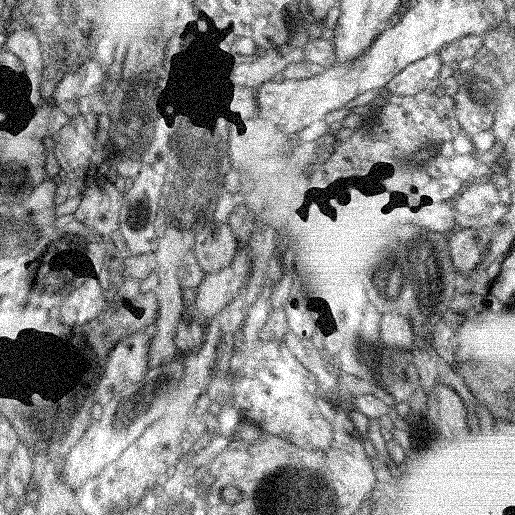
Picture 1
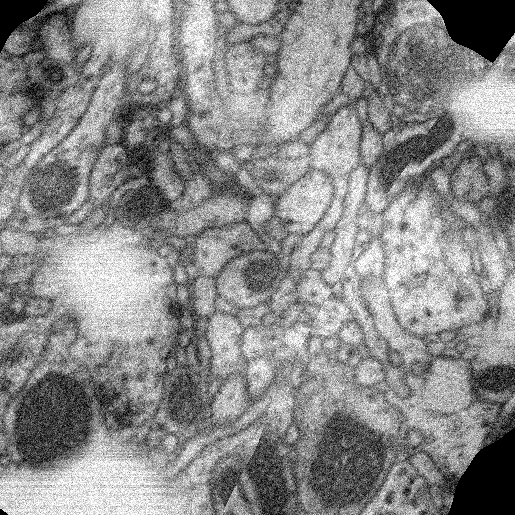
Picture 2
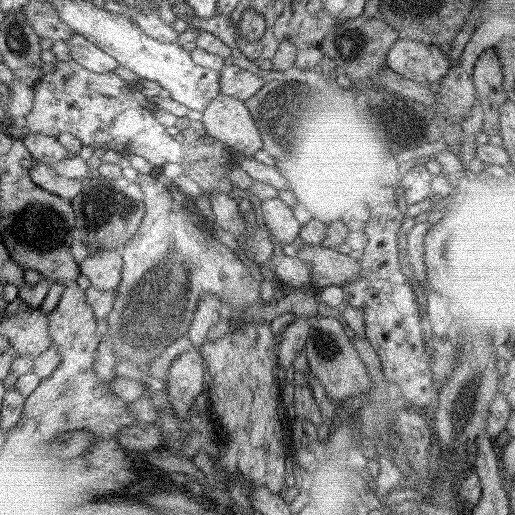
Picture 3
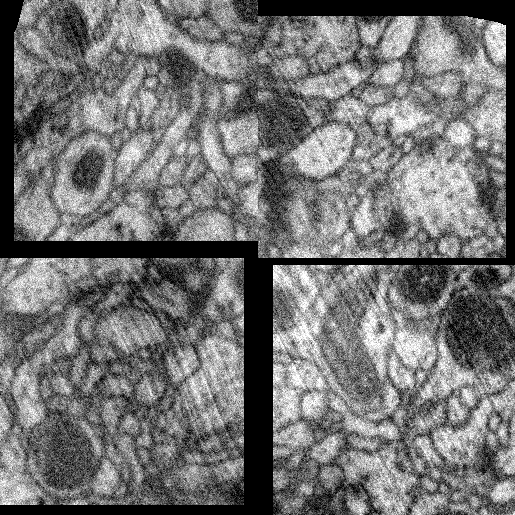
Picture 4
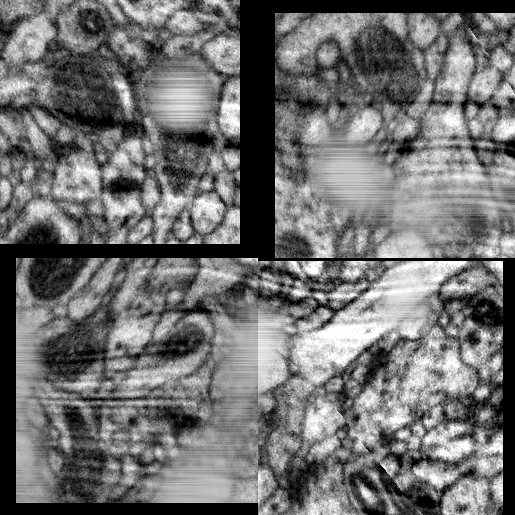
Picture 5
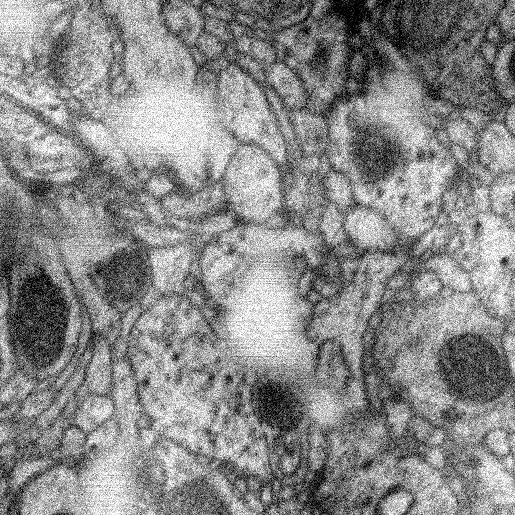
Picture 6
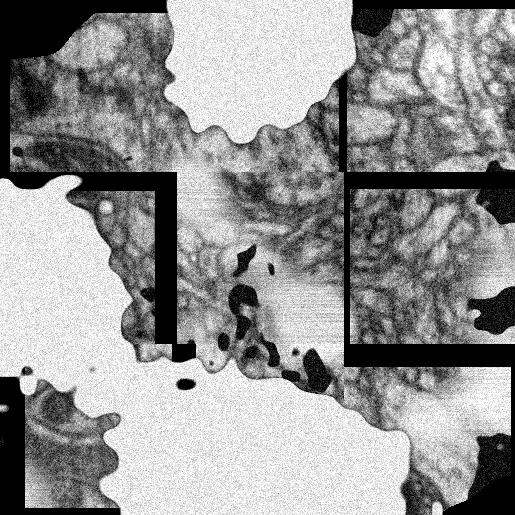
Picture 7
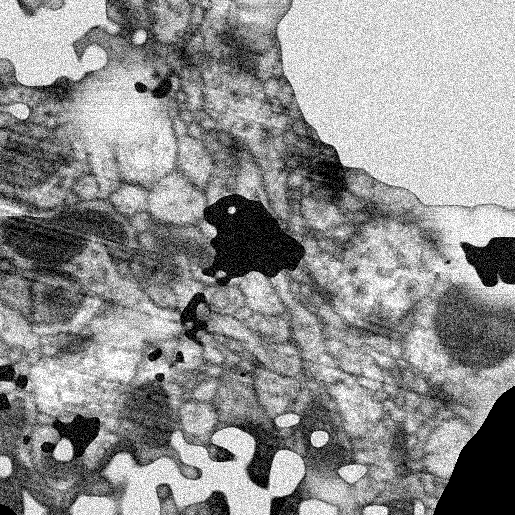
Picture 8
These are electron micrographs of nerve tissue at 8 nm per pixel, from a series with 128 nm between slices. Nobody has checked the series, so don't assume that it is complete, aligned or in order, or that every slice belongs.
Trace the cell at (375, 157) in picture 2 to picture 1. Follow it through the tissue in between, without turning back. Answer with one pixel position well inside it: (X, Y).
(250, 75)

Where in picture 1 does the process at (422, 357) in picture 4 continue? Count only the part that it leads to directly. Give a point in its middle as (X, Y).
(396, 333)

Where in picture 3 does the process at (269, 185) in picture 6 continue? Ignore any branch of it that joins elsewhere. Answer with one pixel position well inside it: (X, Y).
(227, 119)

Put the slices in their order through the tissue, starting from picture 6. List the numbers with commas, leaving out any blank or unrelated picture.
6, 2, 7, 8, 1, 5, 3, 4

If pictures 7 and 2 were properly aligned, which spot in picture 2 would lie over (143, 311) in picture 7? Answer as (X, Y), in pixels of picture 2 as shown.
(340, 306)

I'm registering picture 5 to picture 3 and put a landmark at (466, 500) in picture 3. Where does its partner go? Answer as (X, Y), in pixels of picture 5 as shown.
(67, 470)

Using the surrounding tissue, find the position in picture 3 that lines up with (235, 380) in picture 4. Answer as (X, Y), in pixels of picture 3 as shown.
(245, 357)

